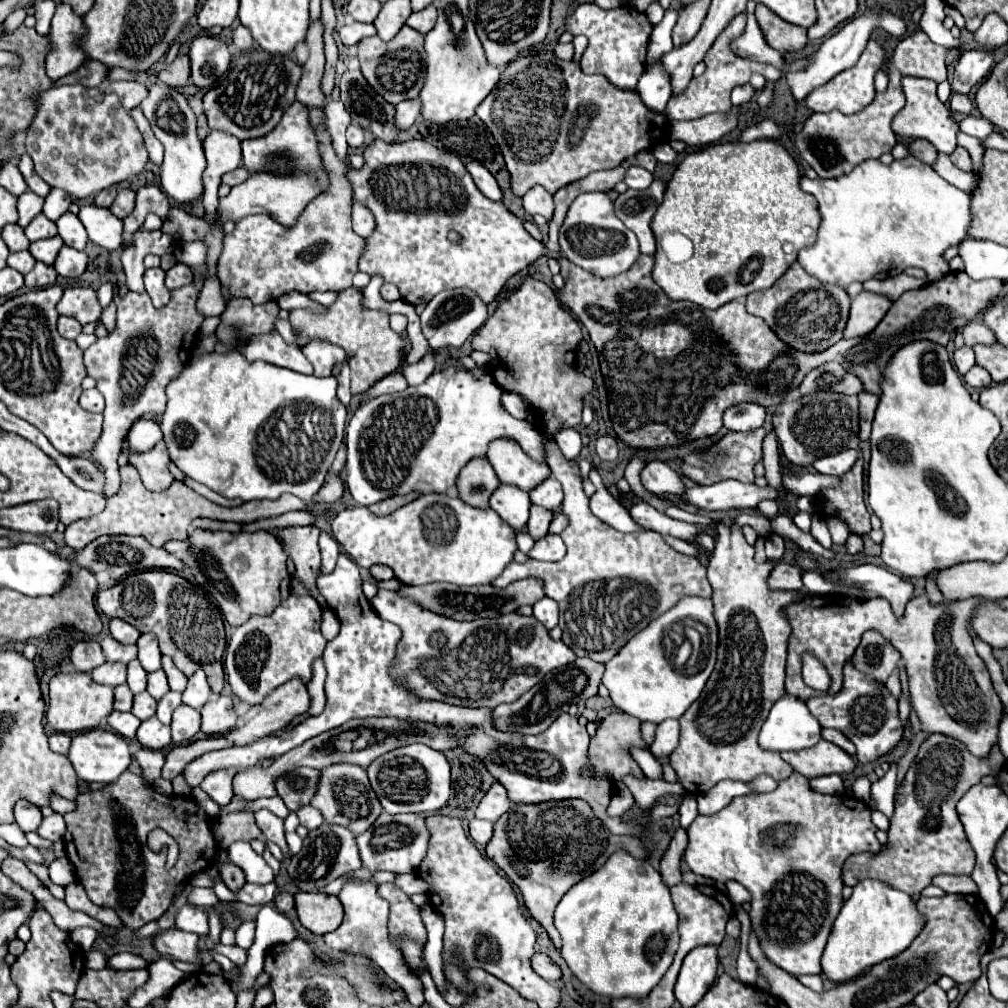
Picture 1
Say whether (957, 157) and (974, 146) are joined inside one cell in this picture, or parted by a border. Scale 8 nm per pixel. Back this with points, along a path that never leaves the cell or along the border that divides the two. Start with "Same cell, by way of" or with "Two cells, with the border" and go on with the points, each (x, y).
Two cells, with the border (959, 146), (964, 146), (969, 151), (973, 163), (973, 172)

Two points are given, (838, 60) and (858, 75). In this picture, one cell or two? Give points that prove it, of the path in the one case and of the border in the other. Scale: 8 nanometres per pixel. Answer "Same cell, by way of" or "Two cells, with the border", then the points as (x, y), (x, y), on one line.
Two cells, with the border (805, 100), (818, 87), (822, 87), (822, 85), (828, 83), (830, 79), (839, 75), (842, 71), (854, 67), (870, 40)

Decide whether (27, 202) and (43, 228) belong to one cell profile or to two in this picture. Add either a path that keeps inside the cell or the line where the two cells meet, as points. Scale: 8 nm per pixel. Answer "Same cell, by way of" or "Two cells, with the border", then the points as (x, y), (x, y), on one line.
Two cells, with the border (24, 228), (26, 228), (38, 215), (40, 215), (40, 213), (43, 213)

